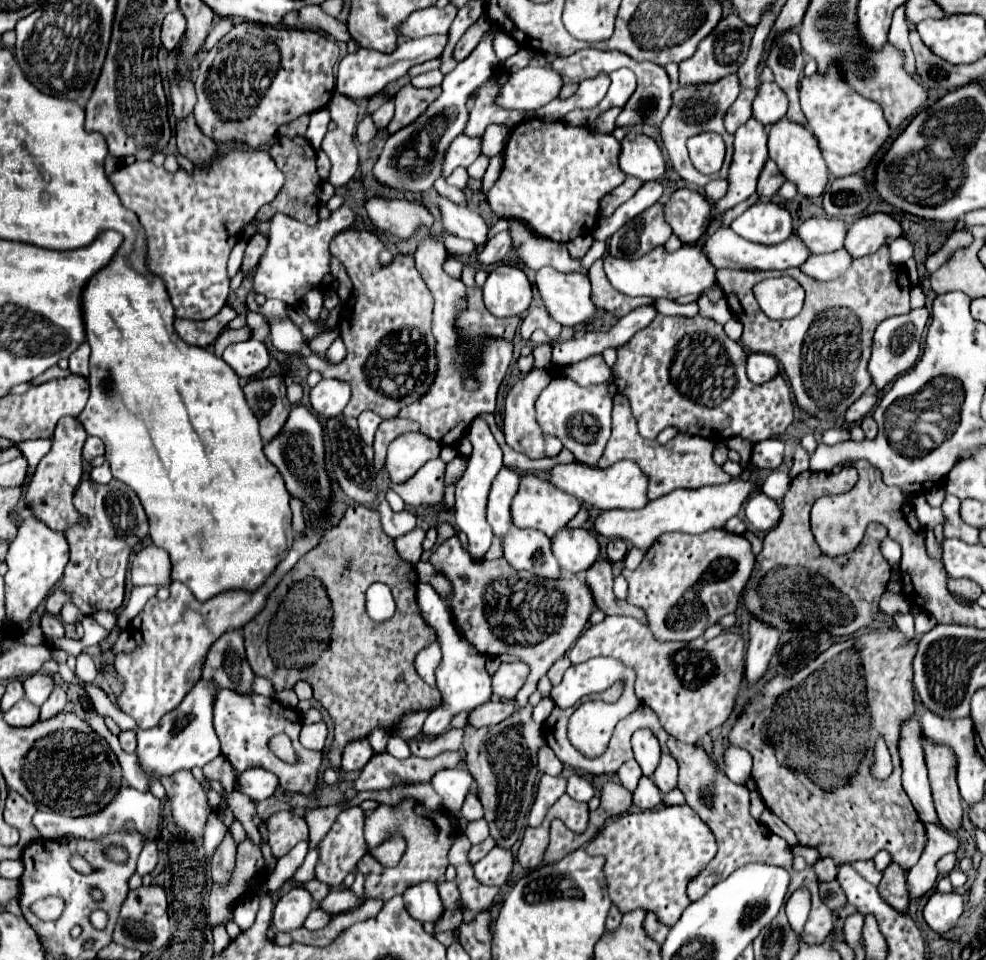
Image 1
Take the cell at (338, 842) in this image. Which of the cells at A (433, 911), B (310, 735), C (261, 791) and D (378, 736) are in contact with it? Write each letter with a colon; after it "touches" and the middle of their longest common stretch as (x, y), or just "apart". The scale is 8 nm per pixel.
A: apart
B: apart
C: apart
D: apart

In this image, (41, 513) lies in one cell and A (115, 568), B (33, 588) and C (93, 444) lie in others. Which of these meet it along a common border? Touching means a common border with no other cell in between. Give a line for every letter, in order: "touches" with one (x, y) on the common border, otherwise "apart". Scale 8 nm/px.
A: touches (73, 505)
B: touches (46, 524)
C: touches (82, 447)

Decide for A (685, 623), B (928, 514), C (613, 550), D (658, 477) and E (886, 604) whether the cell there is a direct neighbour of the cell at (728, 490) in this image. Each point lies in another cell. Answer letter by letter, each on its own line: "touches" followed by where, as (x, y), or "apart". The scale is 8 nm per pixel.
A: touches (684, 533)
B: apart
C: touches (621, 539)
D: touches (690, 488)
E: apart

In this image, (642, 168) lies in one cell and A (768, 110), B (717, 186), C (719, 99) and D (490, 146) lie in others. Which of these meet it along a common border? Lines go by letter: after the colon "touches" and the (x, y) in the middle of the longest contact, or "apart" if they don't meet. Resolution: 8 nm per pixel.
A: apart
B: apart
C: touches (665, 154)
D: apart

